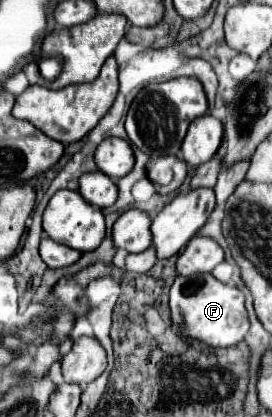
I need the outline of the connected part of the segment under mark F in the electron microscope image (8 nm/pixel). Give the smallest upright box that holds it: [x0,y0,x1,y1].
[170,274,250,348]

